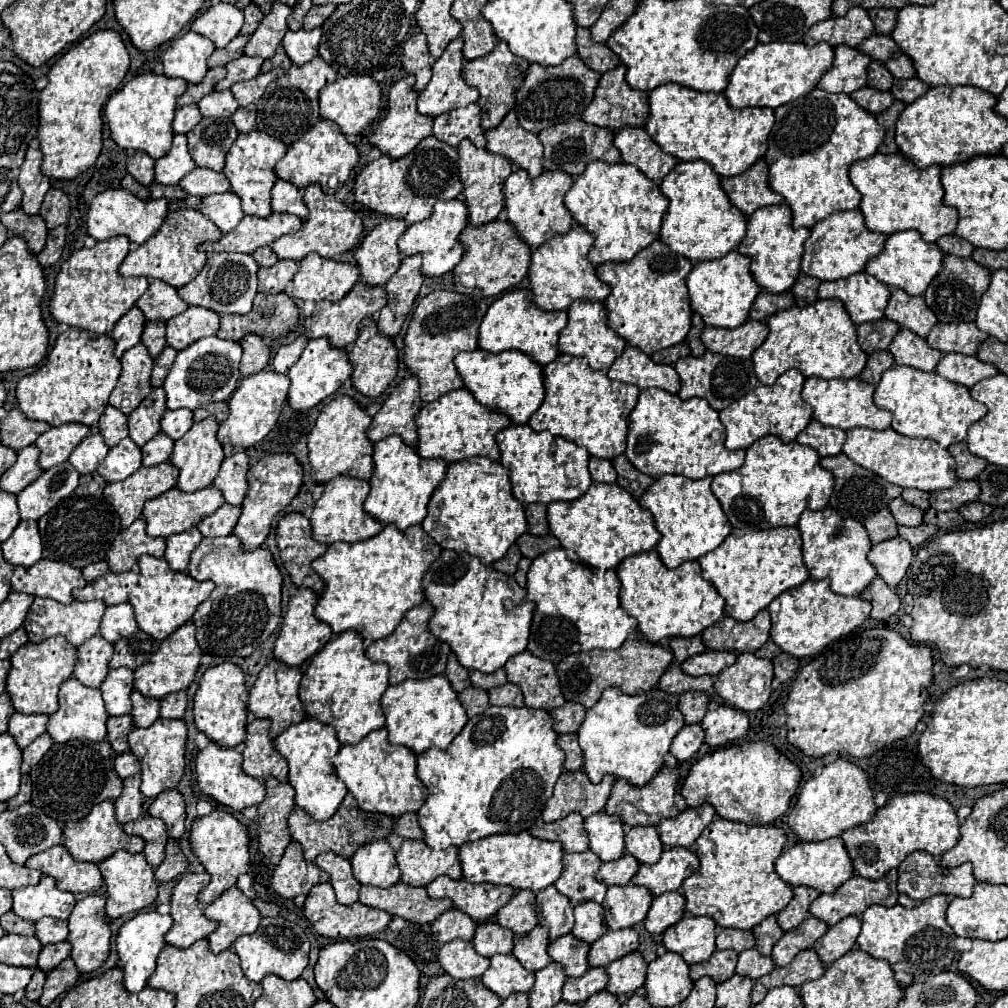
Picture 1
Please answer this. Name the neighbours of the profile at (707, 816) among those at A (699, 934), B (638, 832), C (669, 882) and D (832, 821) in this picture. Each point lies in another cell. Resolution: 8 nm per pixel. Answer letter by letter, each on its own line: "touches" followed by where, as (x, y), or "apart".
A: apart
B: touches (659, 837)
C: touches (680, 846)
D: apart

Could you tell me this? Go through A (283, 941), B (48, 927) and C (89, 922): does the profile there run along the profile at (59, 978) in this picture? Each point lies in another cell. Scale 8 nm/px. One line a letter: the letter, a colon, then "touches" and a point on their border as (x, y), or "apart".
A: apart
B: apart
C: touches (75, 964)

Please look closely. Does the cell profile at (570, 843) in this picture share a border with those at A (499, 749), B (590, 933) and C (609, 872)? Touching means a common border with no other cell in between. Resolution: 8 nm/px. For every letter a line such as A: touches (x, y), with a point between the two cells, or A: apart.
A: touches (536, 825)
B: apart
C: apart

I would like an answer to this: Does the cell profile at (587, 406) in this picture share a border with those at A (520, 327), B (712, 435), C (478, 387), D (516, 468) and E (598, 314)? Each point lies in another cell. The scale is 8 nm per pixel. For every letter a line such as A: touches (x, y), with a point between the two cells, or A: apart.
A: touches (551, 360)
B: touches (628, 421)
C: touches (543, 398)
D: touches (571, 441)
E: touches (583, 357)

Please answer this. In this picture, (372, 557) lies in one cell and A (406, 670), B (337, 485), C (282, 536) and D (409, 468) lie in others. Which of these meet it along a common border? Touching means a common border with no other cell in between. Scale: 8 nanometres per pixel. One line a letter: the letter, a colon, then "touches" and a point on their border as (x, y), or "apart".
A: touches (400, 621)
B: touches (359, 540)
C: touches (316, 571)
D: touches (402, 529)

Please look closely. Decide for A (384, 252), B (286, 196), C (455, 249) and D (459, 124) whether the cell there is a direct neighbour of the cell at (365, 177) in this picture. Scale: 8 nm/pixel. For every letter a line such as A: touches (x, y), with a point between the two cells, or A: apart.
A: touches (400, 218)
B: apart
C: touches (433, 208)
D: touches (444, 141)

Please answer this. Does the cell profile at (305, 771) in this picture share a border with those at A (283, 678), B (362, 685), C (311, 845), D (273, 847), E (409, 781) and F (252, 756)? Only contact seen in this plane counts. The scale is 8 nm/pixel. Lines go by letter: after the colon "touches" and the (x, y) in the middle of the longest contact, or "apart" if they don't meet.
A: touches (289, 726)
B: touches (329, 725)
C: touches (321, 820)
D: touches (294, 791)
E: touches (335, 770)
F: touches (283, 757)

